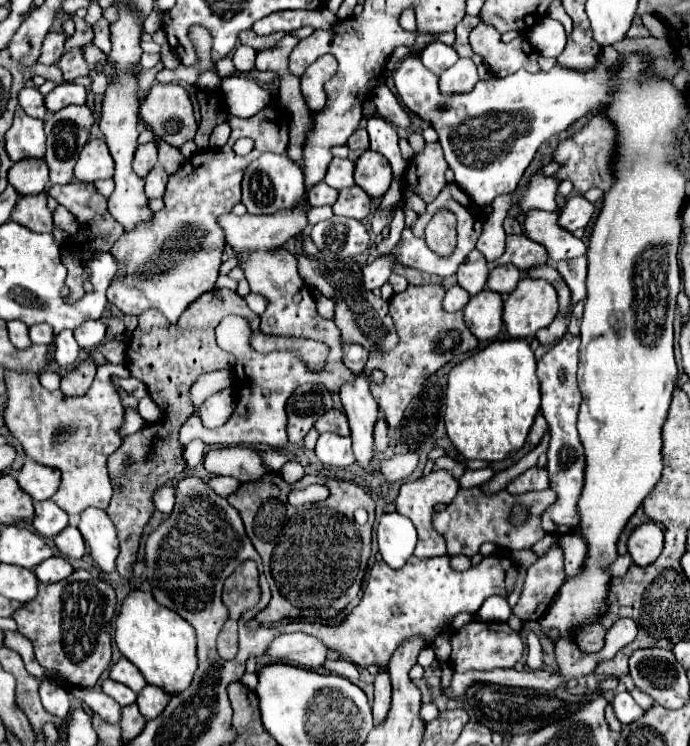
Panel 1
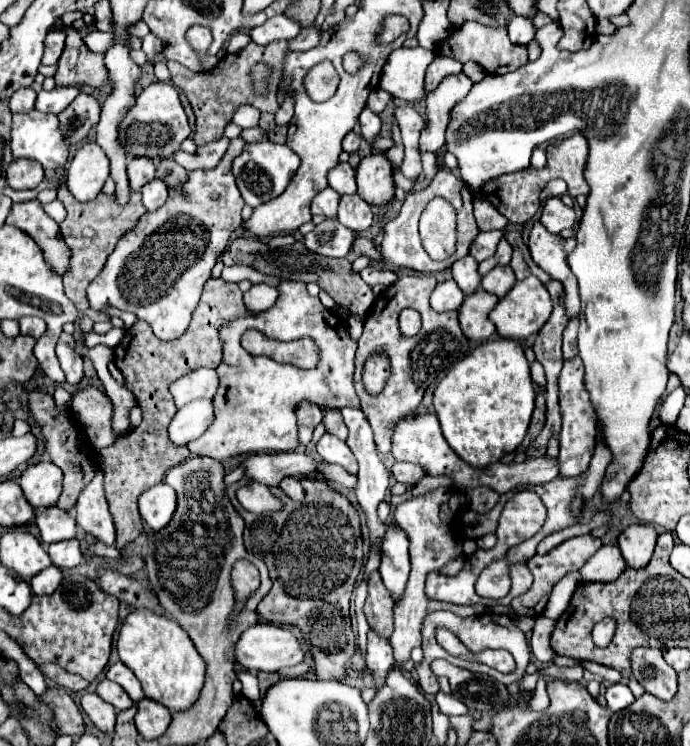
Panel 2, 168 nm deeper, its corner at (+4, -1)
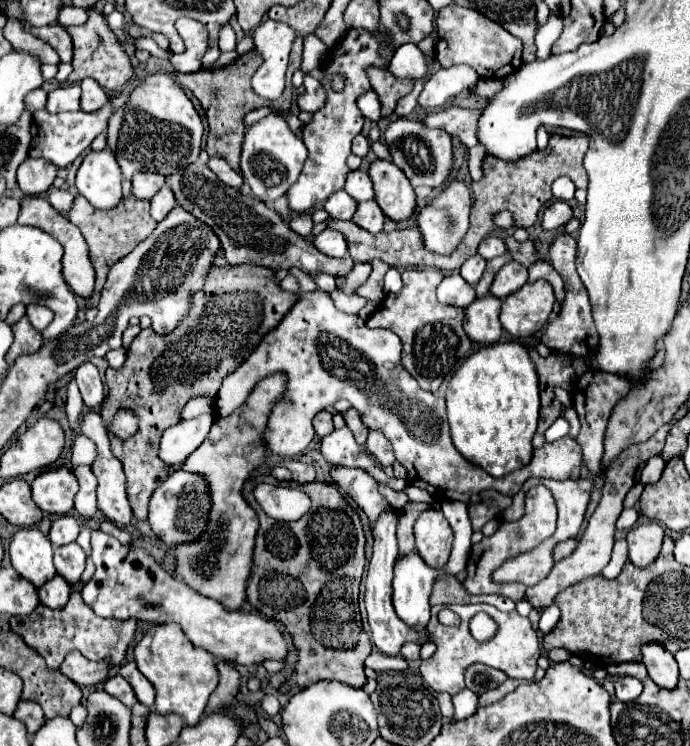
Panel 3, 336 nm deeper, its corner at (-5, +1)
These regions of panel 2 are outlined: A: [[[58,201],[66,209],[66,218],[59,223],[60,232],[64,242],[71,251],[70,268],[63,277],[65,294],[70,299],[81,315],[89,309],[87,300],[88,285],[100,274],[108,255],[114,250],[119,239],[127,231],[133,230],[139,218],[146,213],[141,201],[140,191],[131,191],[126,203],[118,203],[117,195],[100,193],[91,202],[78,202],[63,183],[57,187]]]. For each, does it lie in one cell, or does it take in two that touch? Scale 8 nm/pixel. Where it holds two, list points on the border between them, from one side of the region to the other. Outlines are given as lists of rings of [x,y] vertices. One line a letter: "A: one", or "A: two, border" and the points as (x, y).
A: one

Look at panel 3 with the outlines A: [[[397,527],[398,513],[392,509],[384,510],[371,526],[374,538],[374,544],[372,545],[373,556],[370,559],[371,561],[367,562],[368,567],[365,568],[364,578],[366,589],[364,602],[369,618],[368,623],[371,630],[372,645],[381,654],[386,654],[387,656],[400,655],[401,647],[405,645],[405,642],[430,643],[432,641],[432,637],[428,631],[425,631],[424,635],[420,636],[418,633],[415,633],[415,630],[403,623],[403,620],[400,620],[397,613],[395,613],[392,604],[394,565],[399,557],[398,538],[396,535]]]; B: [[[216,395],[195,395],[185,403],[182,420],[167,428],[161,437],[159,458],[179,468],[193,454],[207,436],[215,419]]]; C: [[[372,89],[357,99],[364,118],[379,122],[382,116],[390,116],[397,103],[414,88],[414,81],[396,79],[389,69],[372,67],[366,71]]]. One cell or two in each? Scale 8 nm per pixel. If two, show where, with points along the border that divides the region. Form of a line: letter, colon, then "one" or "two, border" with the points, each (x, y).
A: one
B: two, border (214, 413), (204, 412), (189, 419), (182, 419)
C: two, border (373, 89), (380, 102), (380, 113), (382, 115)

